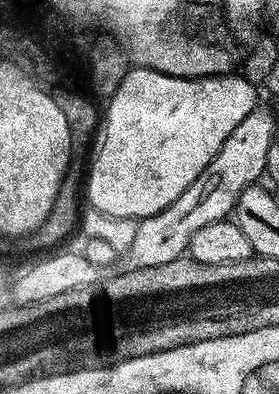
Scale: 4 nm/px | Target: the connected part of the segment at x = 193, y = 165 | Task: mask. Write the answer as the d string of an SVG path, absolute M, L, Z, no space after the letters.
M132 67L130 69L126 79L115 88L116 94L109 99L108 114L105 117L103 114L102 117L102 136L99 138L99 141L101 140L100 150L97 151L96 158L92 161L92 170L89 168L86 173L87 204L89 201L92 204L89 206L95 212L104 213L107 217L139 219L149 217L166 207L170 207L170 203L174 203L174 199L178 199L178 195L182 195L182 191L186 191L186 187L190 187L190 183L194 183L194 179L198 179L198 175L202 175L202 171L206 171L210 159L214 159L214 155L218 155L222 143L226 143L226 139L230 139L230 131L234 131L234 127L238 127L238 123L242 123L242 119L246 119L246 115L250 115L250 111L257 108L258 105L255 87L246 78L235 77L237 74L232 71L214 77L175 77L151 67L139 68Z

